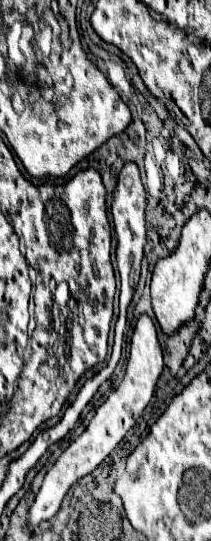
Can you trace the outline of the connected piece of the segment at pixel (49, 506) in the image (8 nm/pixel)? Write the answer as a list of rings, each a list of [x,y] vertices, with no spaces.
[[[140,315],[138,323],[134,327],[134,333],[132,333],[130,357],[128,357],[128,365],[126,365],[126,373],[124,373],[122,383],[96,409],[96,415],[90,421],[90,425],[86,427],[86,431],[76,441],[70,443],[70,447],[58,457],[58,461],[54,463],[54,467],[46,473],[44,483],[42,483],[40,491],[36,493],[36,499],[34,499],[34,503],[32,503],[30,511],[28,511],[28,521],[32,525],[40,525],[42,521],[52,519],[60,511],[62,499],[68,493],[68,489],[80,477],[92,473],[116,449],[116,445],[136,425],[138,417],[142,415],[142,411],[148,407],[150,399],[154,397],[156,381],[158,381],[158,377],[160,377],[162,371],[164,371],[164,353],[162,353],[160,341],[158,341],[156,323],[148,315]]]

